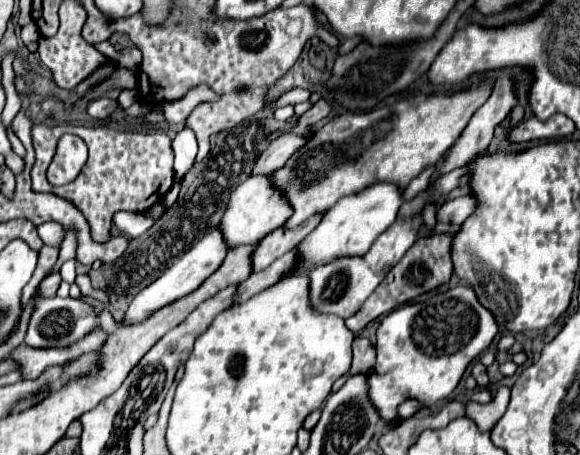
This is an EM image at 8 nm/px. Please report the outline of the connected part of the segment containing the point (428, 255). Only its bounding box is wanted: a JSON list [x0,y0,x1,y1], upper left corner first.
[345,233,453,333]

